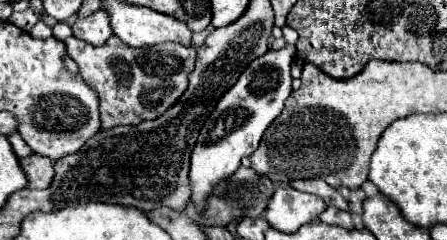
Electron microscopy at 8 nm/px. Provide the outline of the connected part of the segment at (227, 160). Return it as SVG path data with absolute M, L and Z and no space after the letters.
M286 44L280 50L268 50L264 56L252 60L246 70L240 74L238 82L218 100L216 108L208 116L206 124L200 130L198 142L192 150L190 160L190 182L192 182L192 200L196 208L204 208L204 202L212 194L212 188L222 178L228 178L240 166L240 160L250 156L266 128L280 116L284 102L292 94L292 76L290 66L296 56L296 48Z

